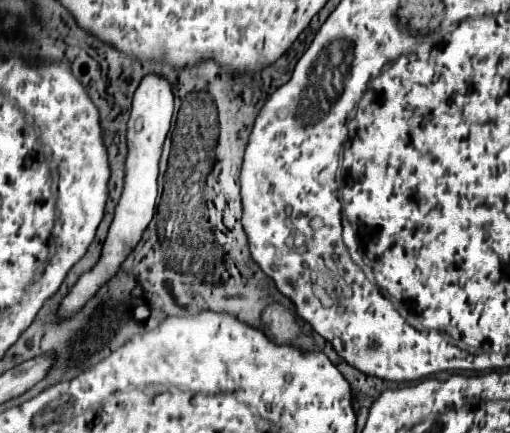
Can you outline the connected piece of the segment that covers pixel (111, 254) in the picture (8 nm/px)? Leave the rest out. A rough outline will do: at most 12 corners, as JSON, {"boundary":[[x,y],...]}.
{"boundary":[[144,75],[128,121],[124,191],[102,257],[62,299],[76,313],[136,247],[156,207],[172,83]]}

